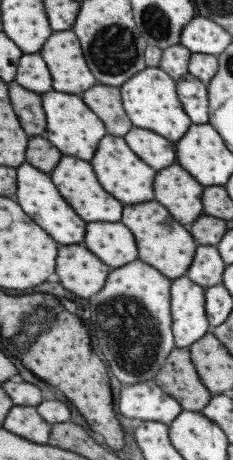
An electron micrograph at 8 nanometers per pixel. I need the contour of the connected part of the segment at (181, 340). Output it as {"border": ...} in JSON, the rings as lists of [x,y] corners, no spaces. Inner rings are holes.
{"border":[[[185,274],[171,279],[169,294],[174,346],[185,348],[211,328],[204,313],[204,287],[191,282]]]}

